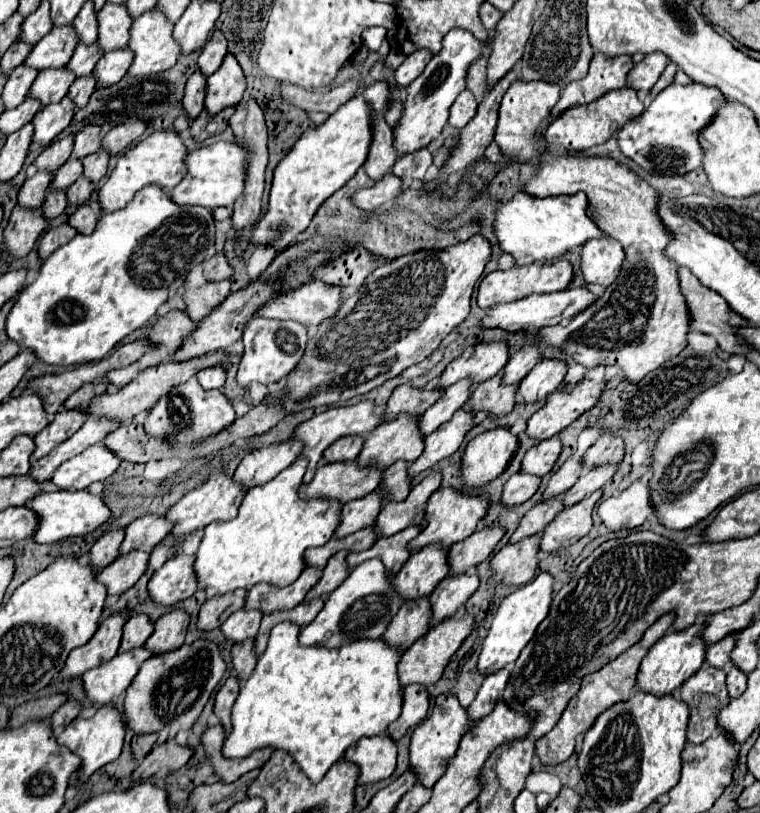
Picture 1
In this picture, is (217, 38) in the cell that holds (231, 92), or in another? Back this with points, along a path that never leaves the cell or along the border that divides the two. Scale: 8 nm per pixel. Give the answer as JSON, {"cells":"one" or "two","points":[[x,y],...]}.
{"cells":"two","points":[[207,77],[211,76],[211,74],[214,74],[221,67],[221,64],[223,63],[223,60],[226,58],[226,55],[228,53]]}

